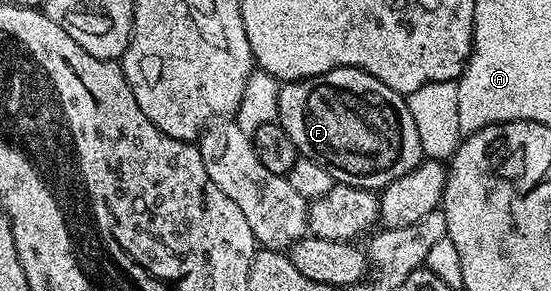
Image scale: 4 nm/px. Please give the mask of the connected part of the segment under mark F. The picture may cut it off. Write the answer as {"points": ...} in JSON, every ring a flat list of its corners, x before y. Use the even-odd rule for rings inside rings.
{"points":[[336,66,331,72,323,72,319,76,284,83,279,92,277,121,287,136,291,136,300,157,315,160,315,164,327,168,334,183,343,186,380,192,387,184,399,180,399,176,416,170,423,160,419,131,415,128,415,120,411,120,406,95,387,88,383,80,375,80,375,76,359,68]]}

